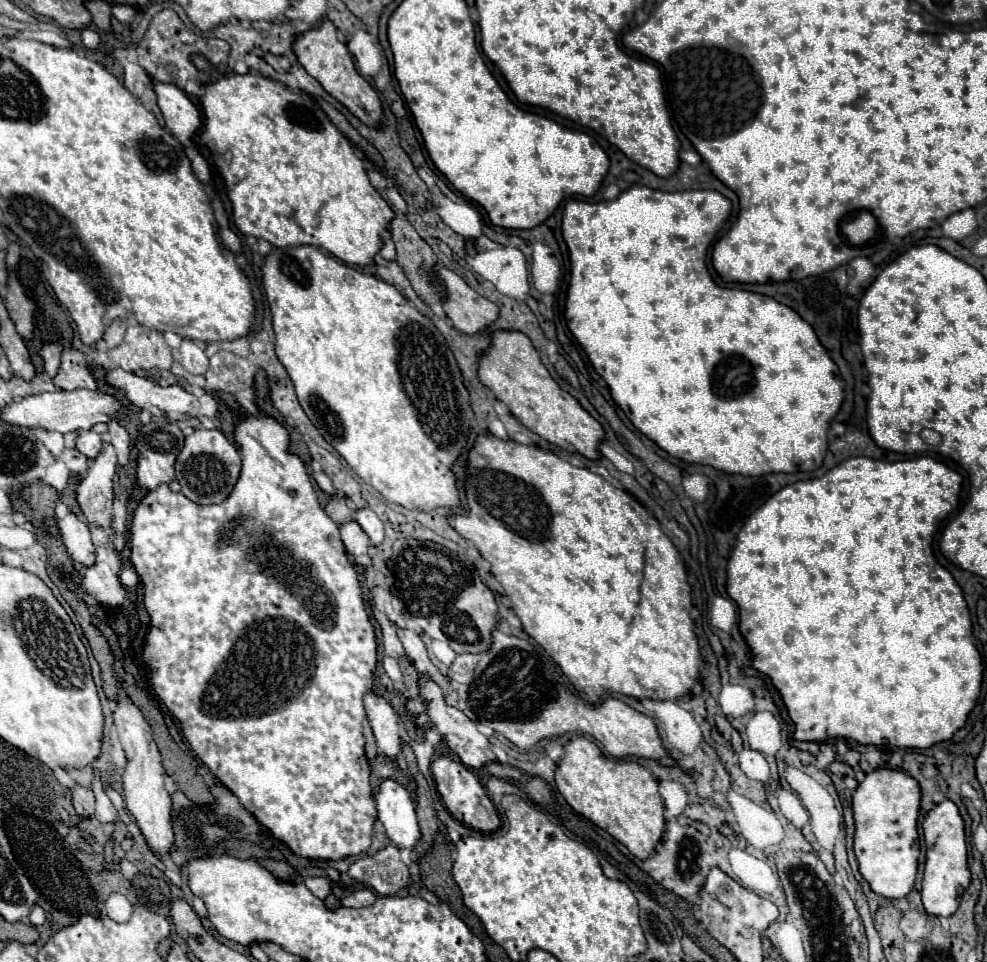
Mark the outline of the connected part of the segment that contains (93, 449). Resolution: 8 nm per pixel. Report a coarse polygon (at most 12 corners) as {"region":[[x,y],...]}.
{"region":[[81,431],[77,449],[89,459],[101,451],[101,437],[95,431]]}

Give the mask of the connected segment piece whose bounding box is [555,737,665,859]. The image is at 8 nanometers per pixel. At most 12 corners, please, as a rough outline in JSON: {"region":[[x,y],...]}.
{"region":[[587,737],[565,745],[565,801],[647,859],[665,831],[657,779]]}

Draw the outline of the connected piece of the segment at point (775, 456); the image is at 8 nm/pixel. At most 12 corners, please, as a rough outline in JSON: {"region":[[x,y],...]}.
{"region":[[713,189],[571,199],[569,331],[725,473],[819,468],[813,327],[715,283]]}

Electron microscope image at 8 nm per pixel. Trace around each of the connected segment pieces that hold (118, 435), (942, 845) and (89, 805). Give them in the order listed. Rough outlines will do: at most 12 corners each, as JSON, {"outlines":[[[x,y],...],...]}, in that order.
{"outlines":[[[109,423],[109,437],[121,467],[129,463],[129,433]],[[951,799],[923,821],[923,905],[951,917],[971,883]],[[75,785],[73,807],[79,817],[95,811],[93,791]]]}

